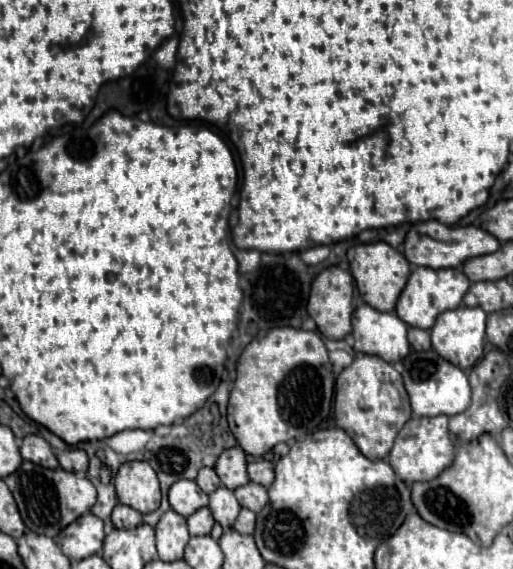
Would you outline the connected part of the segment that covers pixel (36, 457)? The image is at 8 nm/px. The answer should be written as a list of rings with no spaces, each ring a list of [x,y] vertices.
[[[29,434],[23,438],[21,456],[23,456],[23,460],[29,460],[33,464],[41,464],[43,468],[57,468],[59,466],[49,442],[37,434]]]

